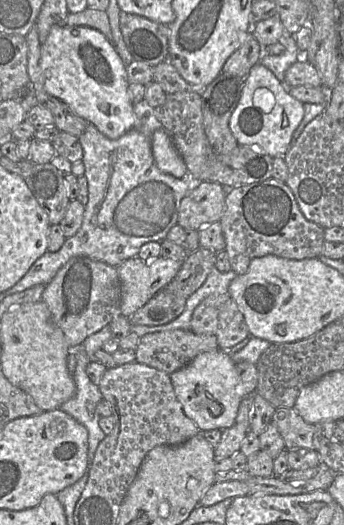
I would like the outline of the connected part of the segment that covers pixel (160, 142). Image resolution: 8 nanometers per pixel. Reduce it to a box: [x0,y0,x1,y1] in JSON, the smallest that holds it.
[152,128,189,179]

